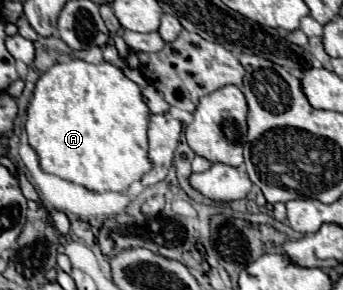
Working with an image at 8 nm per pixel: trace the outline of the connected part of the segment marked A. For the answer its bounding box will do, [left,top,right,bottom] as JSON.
[26,59,152,193]

